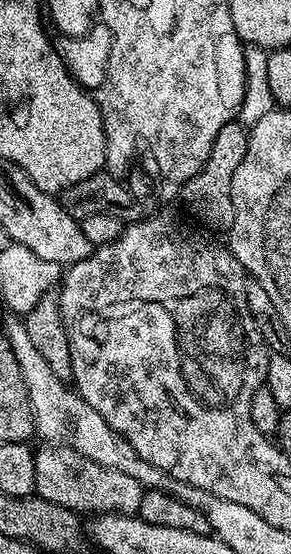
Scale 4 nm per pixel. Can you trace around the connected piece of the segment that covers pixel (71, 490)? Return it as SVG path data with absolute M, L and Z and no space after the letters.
M40 445L35 450L35 494L80 516L101 514L138 515L144 486L137 484L133 476L93 464L89 456L73 452L68 446Z

